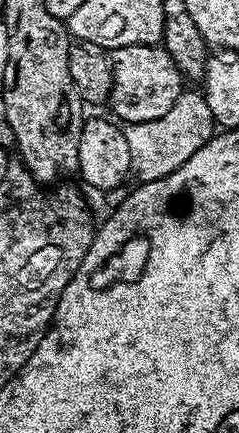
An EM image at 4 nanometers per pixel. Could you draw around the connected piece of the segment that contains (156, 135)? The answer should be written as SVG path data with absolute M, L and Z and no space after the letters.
M184 91L176 103L172 103L172 111L168 115L160 115L160 119L152 119L144 123L126 125L124 132L128 139L130 167L135 174L165 175L176 171L188 159L204 147L210 138L215 136L216 126L212 111L208 111L208 103L201 92Z

